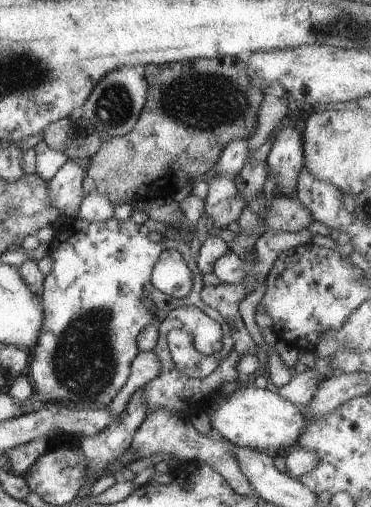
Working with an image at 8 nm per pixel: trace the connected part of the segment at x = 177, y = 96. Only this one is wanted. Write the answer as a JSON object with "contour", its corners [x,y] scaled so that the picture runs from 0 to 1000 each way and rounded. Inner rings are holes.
{"contour":[[[606,110],[596,116],[542,114],[531,116],[531,120],[509,120],[509,124],[485,122],[456,124],[450,128],[399,126],[388,130],[388,152],[402,176],[396,176],[396,203],[391,203],[391,213],[375,227],[375,235],[369,235],[358,254],[353,254],[340,266],[318,270],[296,270],[291,266],[278,268],[267,298],[243,312],[243,329],[232,351],[226,353],[229,361],[221,369],[229,387],[245,379],[272,381],[272,385],[291,389],[307,408],[315,408],[315,404],[332,404],[332,400],[356,400],[364,396],[404,393],[420,385],[431,385],[431,379],[450,361],[477,361],[485,357],[501,363],[509,357],[523,357],[528,349],[577,333],[580,325],[585,325],[585,314],[596,310],[596,302],[623,278],[636,278],[639,274],[674,274],[679,270],[679,264],[693,252],[693,223],[698,207],[704,207],[704,199],[712,195],[709,179],[704,179],[698,172],[687,172],[677,162],[677,152],[666,148],[666,128],[660,128],[655,112]]]}

